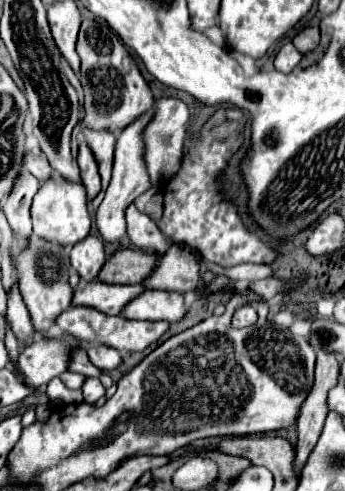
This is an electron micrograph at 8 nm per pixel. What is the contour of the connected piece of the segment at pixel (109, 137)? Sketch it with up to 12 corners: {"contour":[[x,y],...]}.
{"contour":[[84,127],[100,167],[102,189],[110,183],[116,135]]}

